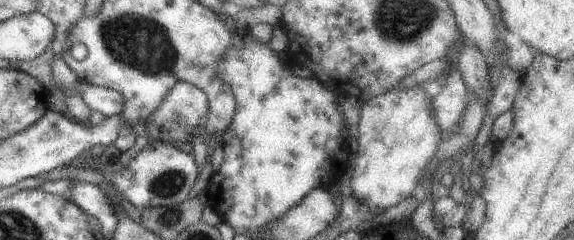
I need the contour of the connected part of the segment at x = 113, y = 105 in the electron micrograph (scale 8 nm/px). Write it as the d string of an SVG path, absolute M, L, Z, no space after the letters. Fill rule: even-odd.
M80 81L77 84L82 102L89 110L96 110L101 115L109 117L120 114L123 107L123 100L120 94L108 87L91 85Z

